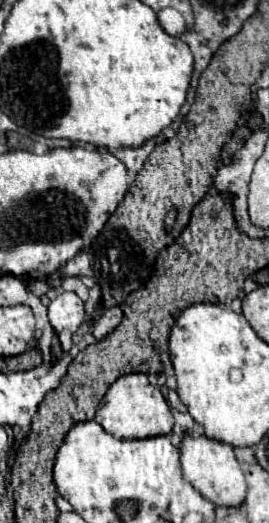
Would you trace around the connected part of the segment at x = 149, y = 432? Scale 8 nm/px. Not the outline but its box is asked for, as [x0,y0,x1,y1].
[95,374,173,438]

